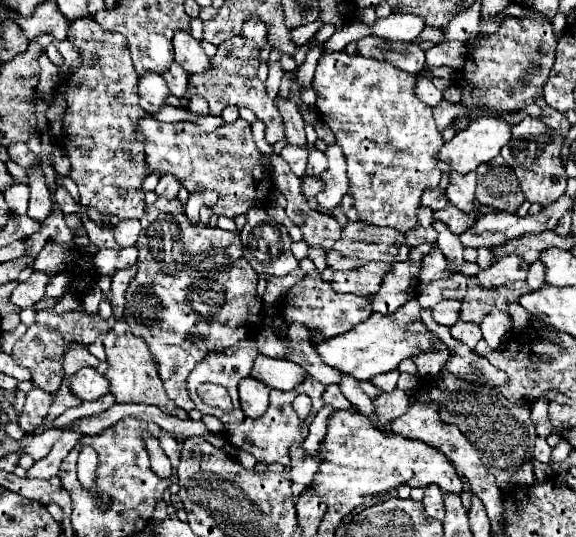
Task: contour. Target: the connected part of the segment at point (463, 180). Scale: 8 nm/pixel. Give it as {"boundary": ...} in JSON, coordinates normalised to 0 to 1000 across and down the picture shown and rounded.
{"boundary":[[[781,317],[781,343],[774,350],[774,369],[785,384],[802,395],[823,395],[823,354],[826,354],[826,324],[795,324]]]}

